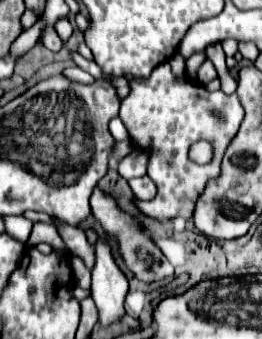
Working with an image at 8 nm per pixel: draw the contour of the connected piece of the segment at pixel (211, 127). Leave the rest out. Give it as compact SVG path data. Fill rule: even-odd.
M168 62L156 66L146 80L132 80L132 92L122 100L120 106L120 120L124 122L126 130L132 132L140 148L148 150L150 166L147 175L158 185L156 196L148 202L134 202L136 208L154 220L168 220L176 216L190 218L200 190L204 190L210 178L220 174L220 158L224 156L224 150L232 140L232 134L236 134L242 118L244 110L236 94L226 96L222 90L206 92L200 82L186 78L178 80L172 76ZM198 140L212 142L214 156L208 164L196 164L188 158L192 142Z

